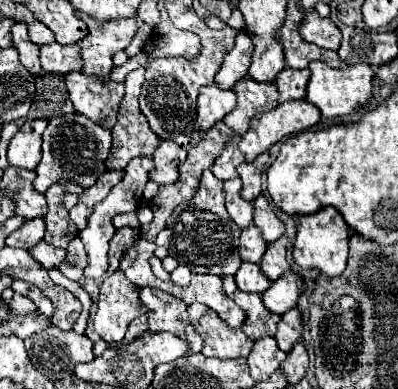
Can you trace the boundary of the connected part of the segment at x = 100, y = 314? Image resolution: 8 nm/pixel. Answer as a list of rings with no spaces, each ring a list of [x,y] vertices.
[[[117,269],[106,277],[100,286],[98,309],[94,316],[94,328],[106,342],[119,342],[132,318],[144,314],[138,300],[138,288]]]

